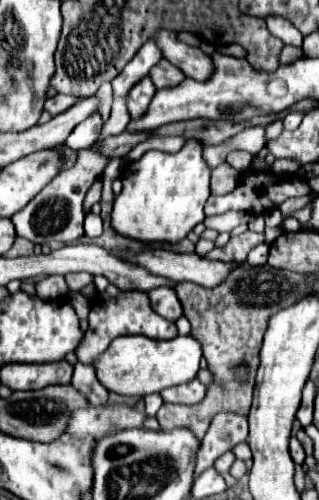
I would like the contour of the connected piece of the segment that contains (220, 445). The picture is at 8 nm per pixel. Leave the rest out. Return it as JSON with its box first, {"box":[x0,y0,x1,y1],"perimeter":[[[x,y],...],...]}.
{"box":[194,413,248,477],"perimeter":[[[218,413],[214,415],[210,429],[206,437],[202,439],[202,445],[196,453],[196,467],[194,477],[198,477],[204,469],[212,467],[212,463],[232,449],[238,443],[244,443],[248,439],[248,421],[242,415],[234,413]]]}

